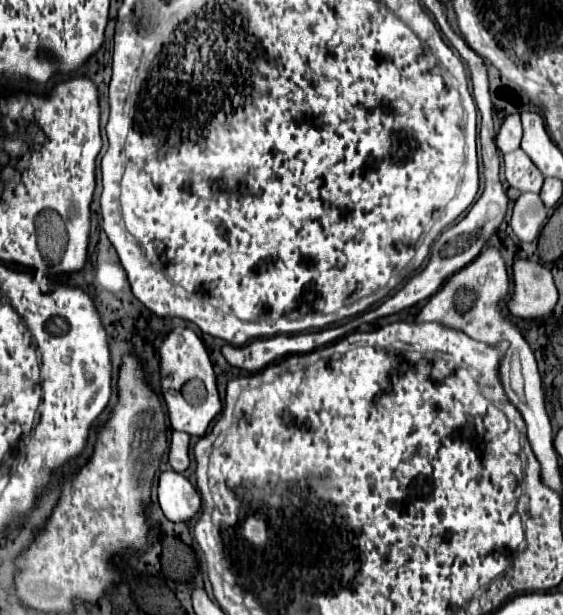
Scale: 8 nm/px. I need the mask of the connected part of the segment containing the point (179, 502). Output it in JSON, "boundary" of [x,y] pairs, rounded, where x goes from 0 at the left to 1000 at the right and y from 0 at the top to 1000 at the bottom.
{"boundary":[[[311,764],[286,767],[279,787],[279,810],[290,836],[304,849],[332,849],[357,826],[357,810],[339,784]]]}

